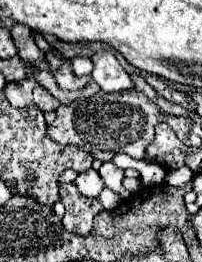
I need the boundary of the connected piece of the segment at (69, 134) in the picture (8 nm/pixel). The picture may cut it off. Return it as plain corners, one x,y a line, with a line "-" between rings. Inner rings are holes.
137,90
129,92
99,92
91,98
71,102
67,106
59,106
55,110
57,118
47,126
47,136
59,144
75,144
87,150
95,160
107,162
115,154
129,154
131,158
143,158
145,148
151,144
155,132
155,124
163,122
163,114
157,104
149,102
149,98

